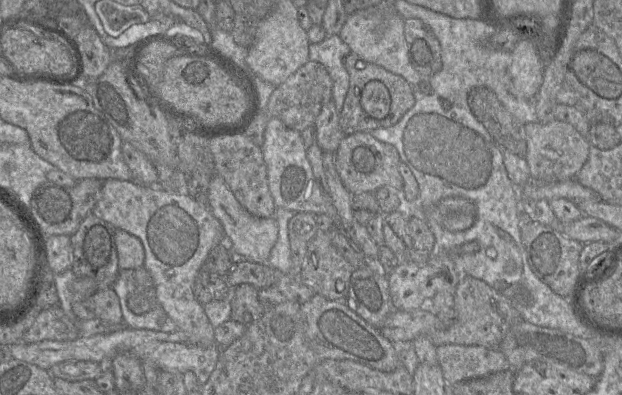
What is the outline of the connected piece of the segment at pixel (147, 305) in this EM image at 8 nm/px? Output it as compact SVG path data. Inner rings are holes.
M143 266L129 270L119 269L119 275L127 283L127 306L133 313L144 314L162 307L156 298L153 279Z

